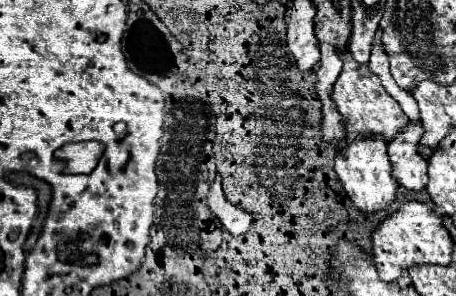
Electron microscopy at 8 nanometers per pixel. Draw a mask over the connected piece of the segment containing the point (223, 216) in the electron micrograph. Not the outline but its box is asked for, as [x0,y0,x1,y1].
[207,175,251,235]

